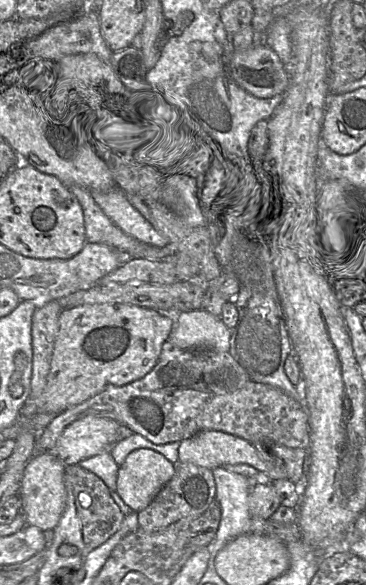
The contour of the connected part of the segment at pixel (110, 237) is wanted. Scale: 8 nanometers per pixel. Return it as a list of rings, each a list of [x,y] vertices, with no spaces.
[[[80,186],[68,188],[82,207],[87,243],[104,244],[126,252],[133,259],[150,261],[160,261],[171,254],[178,253],[173,251],[169,243],[165,247],[154,247],[134,239],[107,217],[88,189]]]

